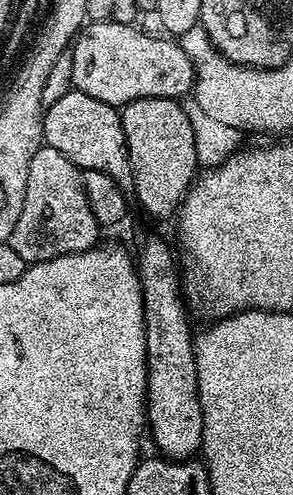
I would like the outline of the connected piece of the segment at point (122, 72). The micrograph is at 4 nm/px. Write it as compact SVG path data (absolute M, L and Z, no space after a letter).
M111 20L106 22L89 21L76 35L71 47L72 63L74 72L72 73L73 87L86 96L94 96L94 100L102 100L102 104L110 104L117 108L123 108L139 98L172 98L183 99L193 93L196 85L196 69L182 52L179 41L171 37L155 38L152 34L147 34L144 30L139 30L139 25L118 24Z

